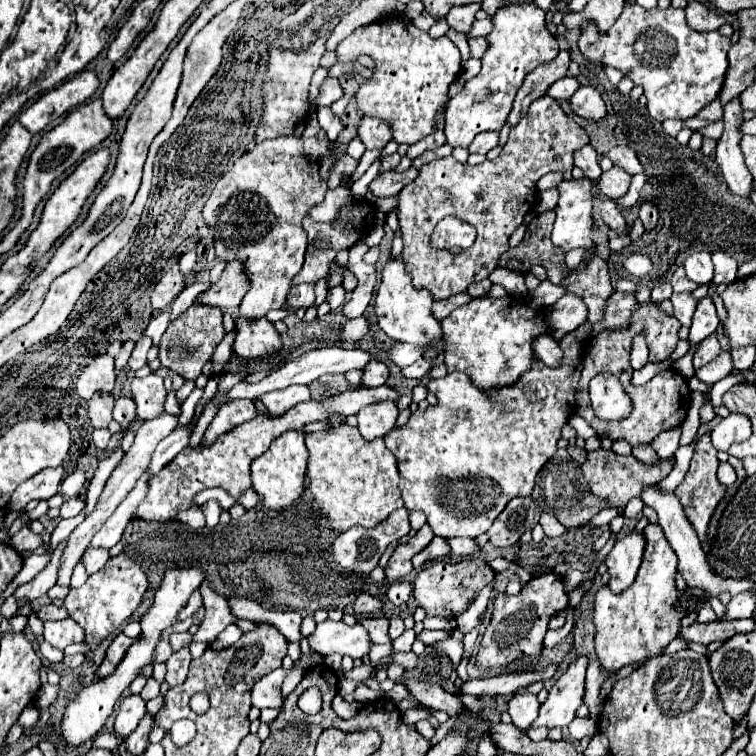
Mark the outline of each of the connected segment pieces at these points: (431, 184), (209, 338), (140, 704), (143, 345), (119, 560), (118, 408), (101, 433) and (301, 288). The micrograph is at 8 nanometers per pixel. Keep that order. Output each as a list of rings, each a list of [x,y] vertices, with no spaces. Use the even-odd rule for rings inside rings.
[[[542,96],[534,100],[528,108],[528,114],[518,122],[518,126],[512,128],[508,142],[502,148],[502,154],[496,160],[486,160],[478,166],[470,164],[460,164],[452,156],[434,160],[426,166],[420,168],[420,174],[416,180],[406,184],[404,190],[398,194],[398,220],[400,220],[400,230],[402,230],[402,240],[404,240],[404,250],[402,250],[402,262],[406,266],[406,272],[412,276],[414,288],[424,288],[432,294],[432,300],[444,300],[450,298],[452,294],[466,292],[466,288],[472,282],[488,278],[488,274],[496,268],[498,258],[508,250],[508,238],[510,234],[522,224],[524,214],[528,214],[534,206],[534,194],[536,194],[536,182],[540,176],[544,176],[550,170],[572,170],[574,160],[572,152],[588,144],[588,134],[570,118],[562,112],[558,102],[550,96]],[[444,216],[458,216],[464,222],[472,224],[478,230],[476,242],[468,249],[463,249],[459,253],[452,253],[446,249],[436,249],[430,244],[430,234],[437,225],[438,220]]]
[[[192,304],[184,314],[180,314],[176,320],[172,320],[158,344],[158,360],[162,366],[168,370],[176,372],[184,380],[196,380],[202,374],[204,364],[210,360],[214,348],[224,336],[224,326],[222,326],[222,310],[214,306],[202,306],[202,304]]]
[[[130,694],[128,698],[124,698],[122,704],[120,704],[118,718],[116,718],[116,722],[114,722],[116,734],[120,734],[120,736],[132,734],[144,714],[146,714],[146,702],[144,702],[140,696]]]
[[[142,336],[142,338],[136,342],[134,352],[132,352],[130,360],[128,360],[128,364],[130,364],[130,368],[132,368],[134,372],[140,370],[140,368],[146,364],[146,354],[148,354],[150,346],[152,346],[152,338],[148,338],[148,336]]]
[[[122,552],[110,558],[102,570],[92,574],[82,588],[70,588],[68,596],[64,598],[64,606],[70,618],[84,628],[84,642],[90,646],[90,650],[94,650],[96,644],[100,644],[106,636],[114,634],[130,618],[130,614],[140,606],[146,588],[148,580],[142,566]]]
[[[118,398],[114,404],[114,420],[126,426],[136,418],[136,404],[132,398]]]
[[[104,428],[104,430],[94,430],[94,434],[92,434],[92,442],[94,442],[94,446],[96,446],[98,450],[106,450],[110,438],[112,438],[112,434],[110,434],[106,428]]]
[[[296,284],[288,292],[290,308],[310,308],[314,304],[314,284]]]

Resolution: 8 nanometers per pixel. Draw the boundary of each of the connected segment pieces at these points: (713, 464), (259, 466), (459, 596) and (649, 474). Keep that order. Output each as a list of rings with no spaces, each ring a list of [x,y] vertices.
[[[702,434],[698,440],[696,440],[696,448],[694,448],[694,454],[692,454],[692,462],[690,462],[690,468],[684,476],[684,480],[678,484],[678,488],[674,490],[674,494],[678,496],[678,500],[682,502],[684,506],[684,512],[686,516],[690,518],[690,522],[694,524],[696,532],[698,532],[698,538],[706,540],[706,528],[708,528],[708,522],[710,522],[710,516],[716,508],[716,504],[722,500],[724,496],[724,486],[720,486],[720,482],[716,480],[716,468],[718,468],[718,458],[716,458],[718,450],[712,446],[710,442],[710,434]]]
[[[290,430],[280,434],[270,448],[252,462],[252,488],[258,492],[260,500],[268,508],[290,506],[304,492],[304,474],[308,464],[308,450],[304,444],[304,434]]]
[[[480,558],[462,560],[456,564],[436,560],[430,566],[418,570],[418,574],[414,576],[414,598],[416,598],[418,606],[422,606],[426,610],[428,616],[440,616],[440,618],[446,619],[456,618],[466,610],[466,602],[470,598],[476,598],[478,592],[492,578],[494,578],[494,572]]]
[[[604,448],[590,452],[588,462],[582,464],[582,472],[590,484],[592,494],[606,498],[608,506],[626,506],[628,500],[638,496],[644,486],[654,486],[660,480],[664,480],[672,468],[674,468],[674,458],[658,460],[656,464],[646,464],[646,462],[636,460],[634,456],[618,456],[612,450],[604,450]]]

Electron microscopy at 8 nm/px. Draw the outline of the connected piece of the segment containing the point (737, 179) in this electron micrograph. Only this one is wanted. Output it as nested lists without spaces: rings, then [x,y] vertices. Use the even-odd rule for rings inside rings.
[[[732,98],[724,106],[724,132],[714,150],[714,162],[720,166],[728,190],[742,198],[750,198],[754,184],[740,150],[742,134],[738,134],[738,126],[742,126],[742,122],[742,104],[738,102],[738,98]]]

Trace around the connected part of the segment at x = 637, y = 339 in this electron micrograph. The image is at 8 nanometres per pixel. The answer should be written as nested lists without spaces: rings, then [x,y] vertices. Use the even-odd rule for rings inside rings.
[[[636,334],[632,342],[632,354],[630,354],[630,366],[634,370],[640,370],[648,362],[648,346],[644,334]]]

